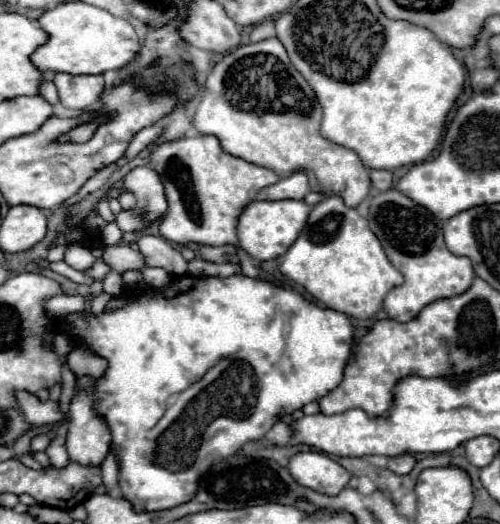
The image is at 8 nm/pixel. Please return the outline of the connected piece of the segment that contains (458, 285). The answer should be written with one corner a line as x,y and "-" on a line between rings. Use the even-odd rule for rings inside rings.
397,189
383,191
371,199
369,229
381,241
381,247
391,265
405,277
403,285
391,289
383,301
383,309
387,311
389,319
407,323
425,305
437,299
461,295
471,287
475,279
473,265
469,259
453,255
445,247
443,223

